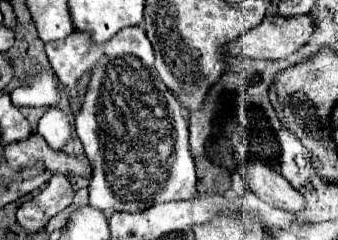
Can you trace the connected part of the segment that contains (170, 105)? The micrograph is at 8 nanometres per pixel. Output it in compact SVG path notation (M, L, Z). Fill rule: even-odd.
M126 27L104 45L96 45L90 33L74 31L66 39L46 43L46 55L58 79L70 89L70 99L76 99L70 103L76 109L76 133L94 169L88 187L90 205L94 209L138 213L152 207L154 203L190 199L196 195L196 171L188 149L186 111L158 77L154 69L154 51L142 27ZM86 73L90 75L90 81L84 95L80 97L78 81Z

